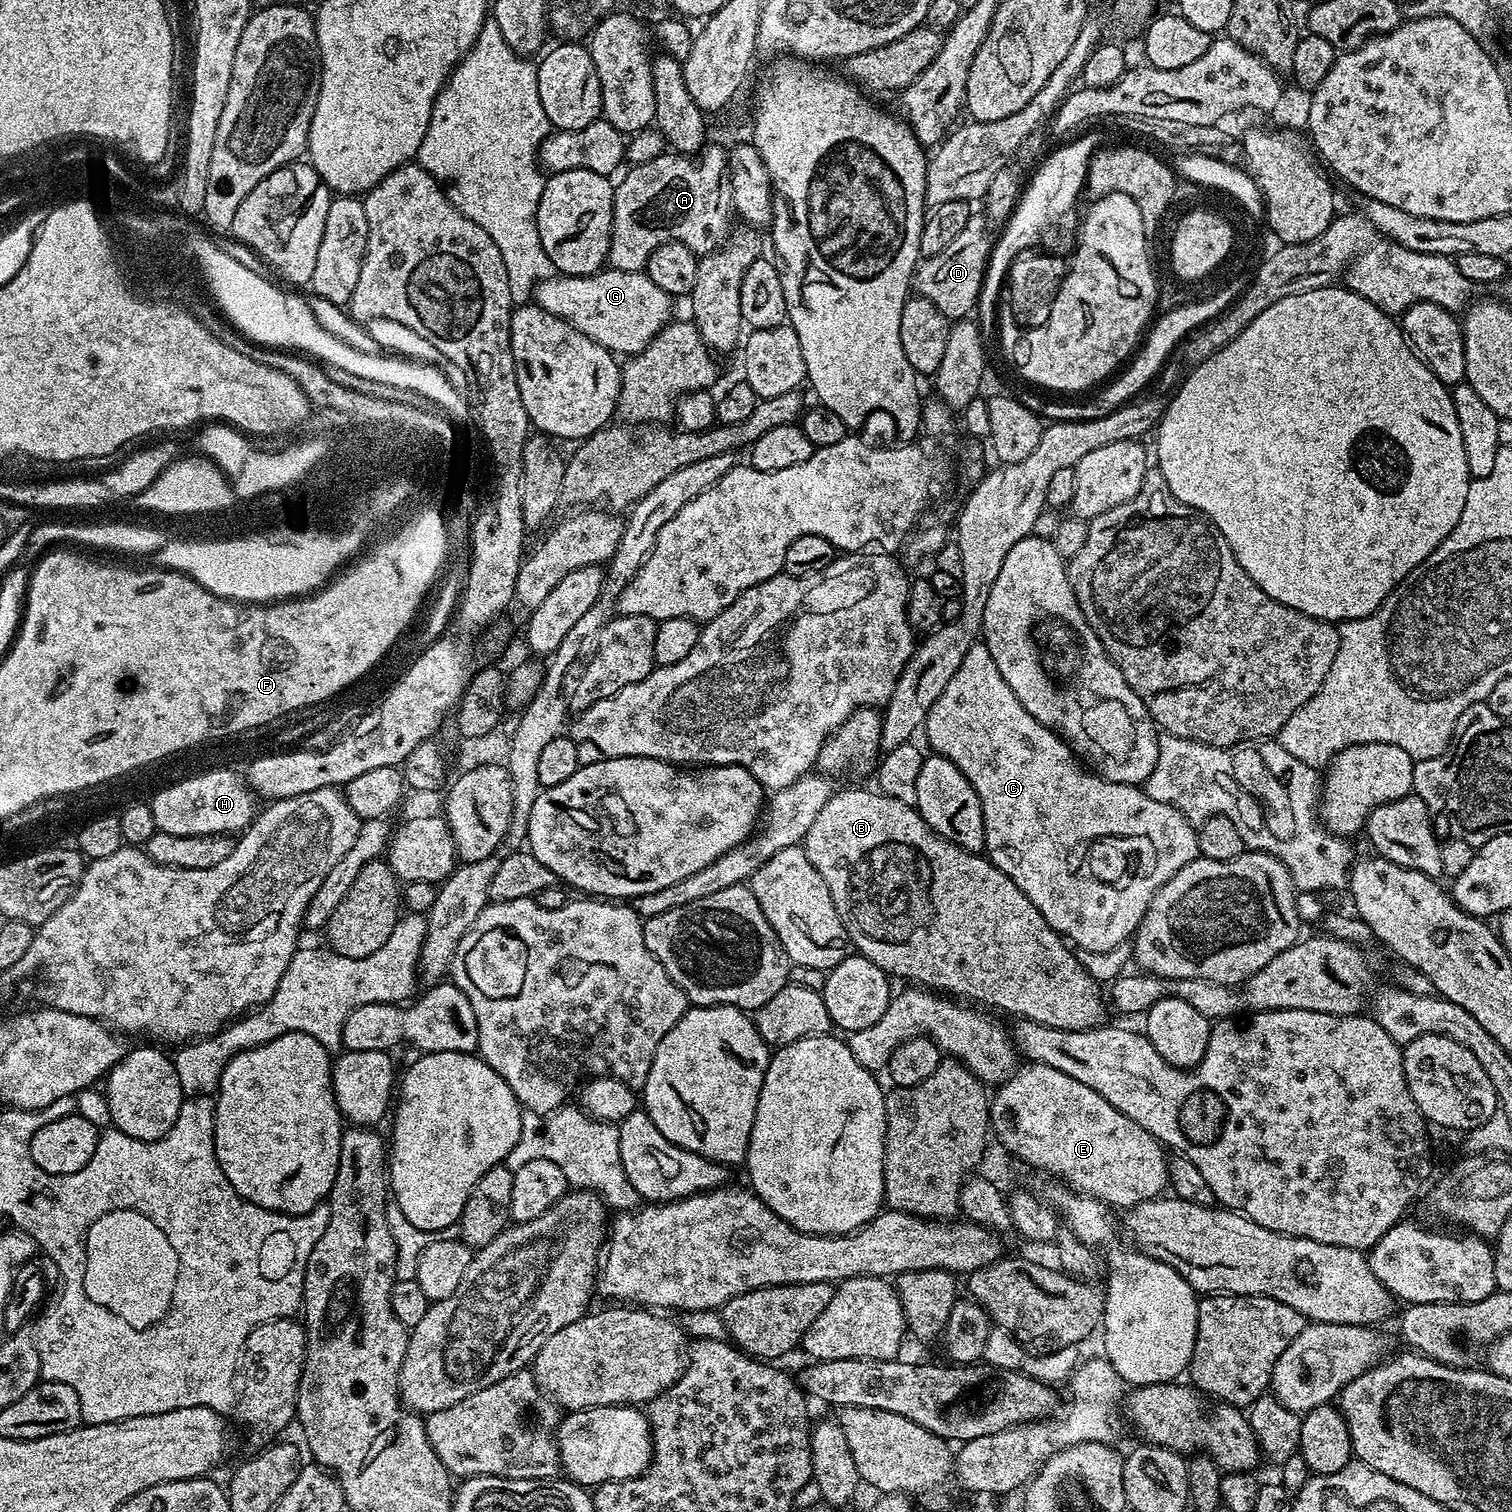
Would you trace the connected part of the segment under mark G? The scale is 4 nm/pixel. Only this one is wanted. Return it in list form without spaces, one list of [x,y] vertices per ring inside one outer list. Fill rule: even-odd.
[[[605,267],[592,276],[562,276],[553,274],[549,280],[543,280],[534,289],[534,302],[542,310],[570,322],[586,338],[598,342],[602,347],[613,354],[627,358],[635,356],[652,341],[664,328],[664,325],[673,319],[673,297],[666,294],[659,286],[650,282],[647,271],[627,272],[617,268]]]

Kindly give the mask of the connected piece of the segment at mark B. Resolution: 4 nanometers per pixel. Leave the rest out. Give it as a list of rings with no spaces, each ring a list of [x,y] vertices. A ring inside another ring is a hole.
[[[848,788],[845,792],[833,791],[826,806],[818,810],[818,818],[814,818],[810,830],[804,835],[802,847],[806,858],[810,858],[810,866],[814,866],[818,874],[822,874],[822,882],[826,882],[830,890],[830,898],[834,898],[834,910],[838,910],[838,918],[846,930],[851,947],[859,955],[870,958],[870,962],[874,962],[874,966],[887,972],[889,977],[901,976],[902,979],[908,980],[904,982],[911,982],[928,990],[941,988],[936,990],[952,998],[969,996],[970,999],[977,1000],[977,1002],[972,1001],[977,1005],[987,1006],[989,1009],[1001,1008],[1002,1011],[1009,1012],[1012,1018],[1042,1022],[1042,1026],[1050,1026],[1058,1030],[1081,1032],[1087,1028],[1097,1027],[1103,1021],[1100,1019],[1104,1016],[1106,1000],[1105,997],[1104,1000],[1100,997],[1101,985],[1083,968],[1075,951],[1069,947],[1064,937],[1058,935],[1048,925],[1046,918],[1042,918],[1042,914],[1038,914],[1038,906],[1034,906],[1034,902],[1030,902],[1030,898],[1026,898],[1026,894],[1022,894],[1022,890],[1018,890],[1016,883],[1006,874],[1002,874],[1002,870],[998,870],[998,866],[994,866],[987,855],[968,852],[949,840],[943,840],[938,833],[930,831],[928,823],[920,817],[920,813],[913,805],[893,796],[885,796],[879,790],[867,792],[864,788]]]

